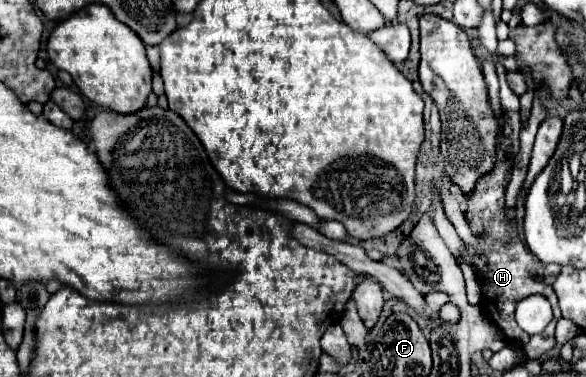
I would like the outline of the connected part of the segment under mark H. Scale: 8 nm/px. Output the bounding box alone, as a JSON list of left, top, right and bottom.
[460,132,560,360]

